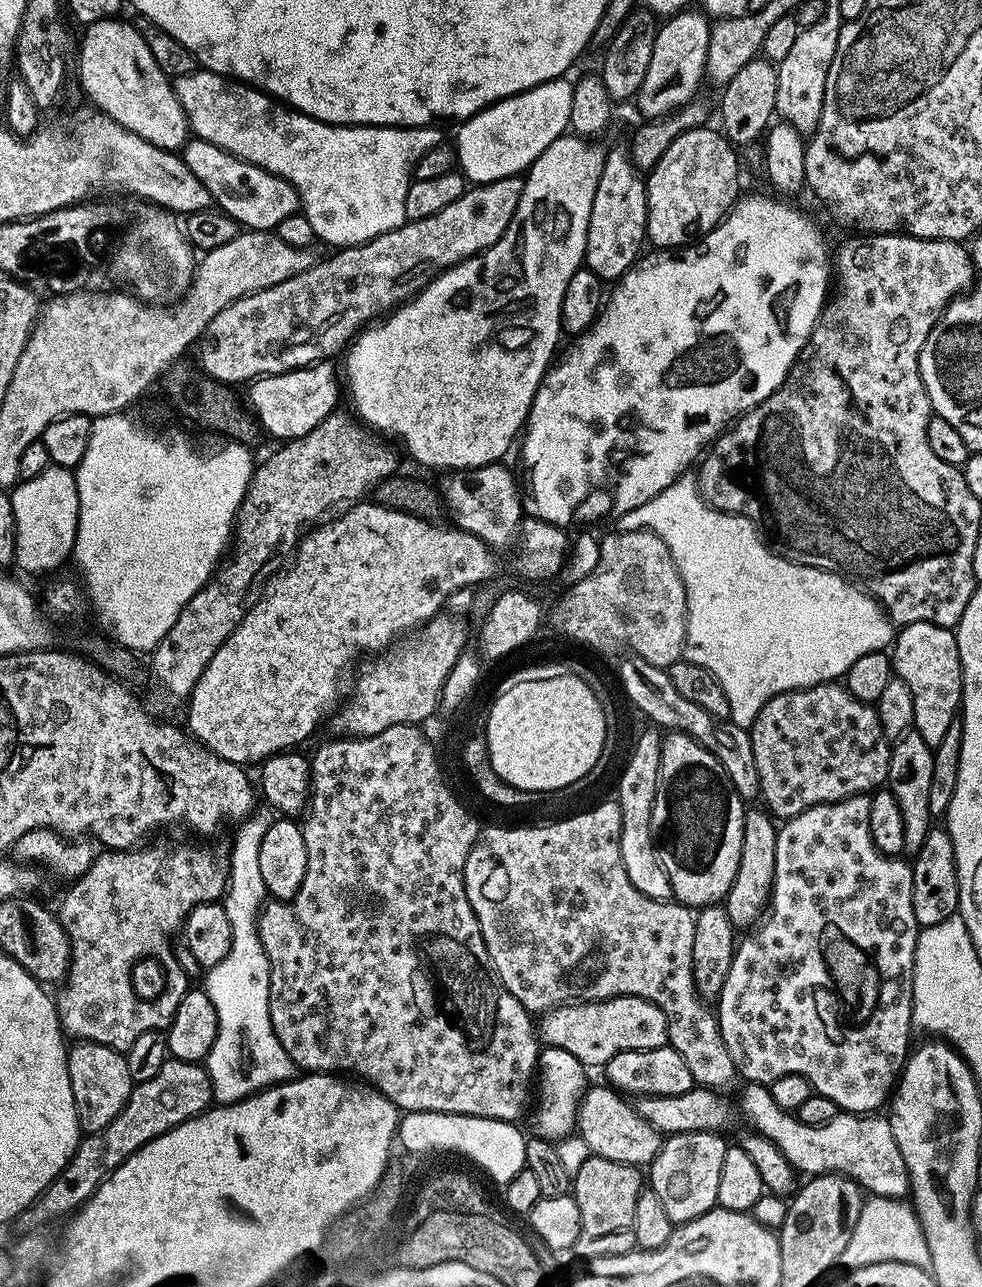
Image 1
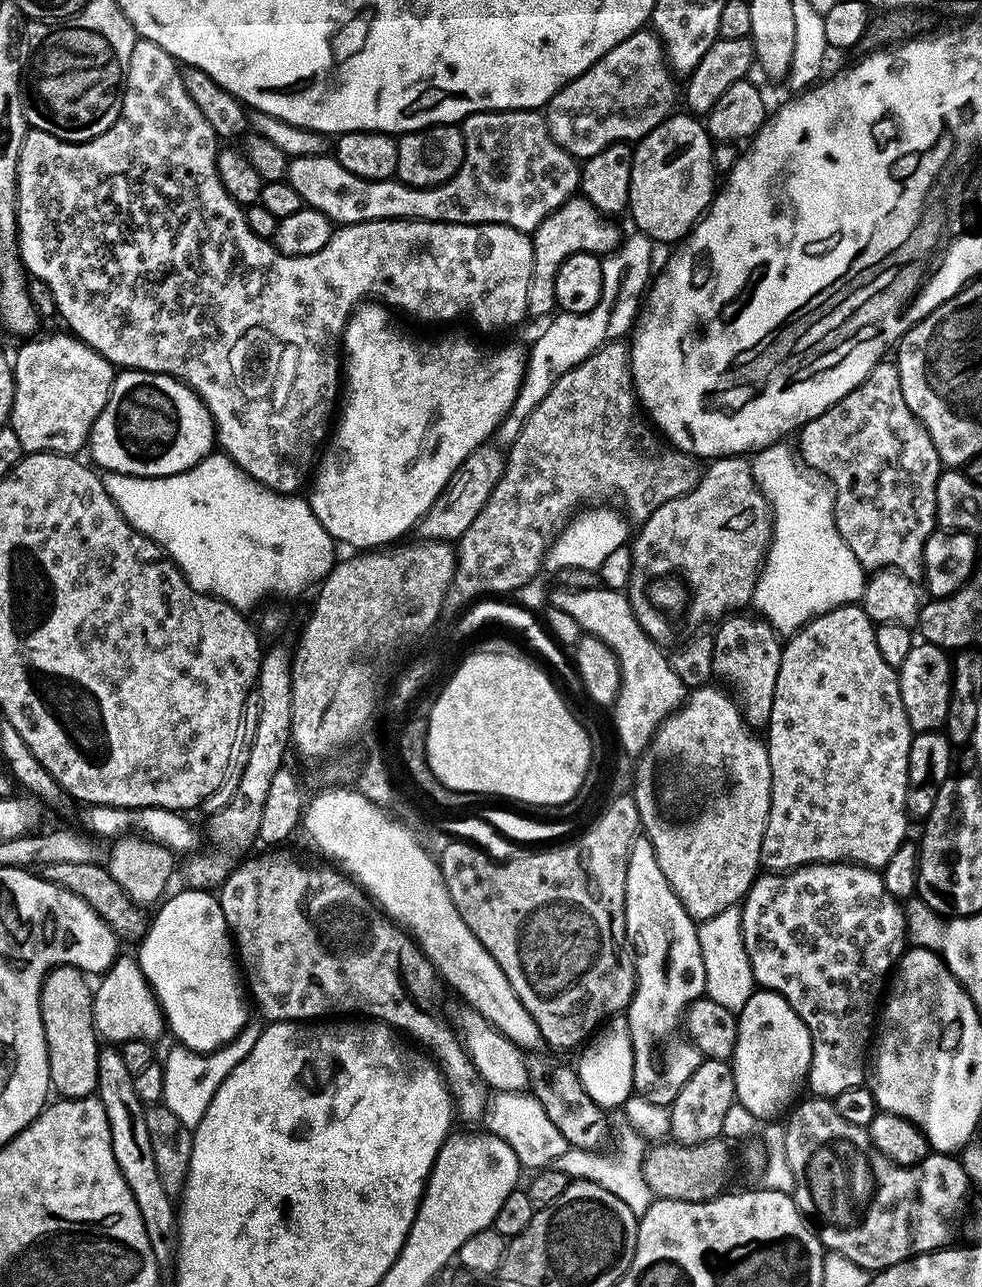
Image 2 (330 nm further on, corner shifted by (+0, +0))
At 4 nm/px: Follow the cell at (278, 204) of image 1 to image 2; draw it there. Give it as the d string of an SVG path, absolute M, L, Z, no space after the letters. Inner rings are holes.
M480 112L462 125L466 138L466 158L453 180L447 180L439 188L409 188L399 180L370 182L350 174L346 166L339 164L328 154L305 159L295 165L290 183L301 195L307 207L318 210L330 218L333 225L369 224L383 220L425 220L439 224L475 224L487 226L501 224L519 232L533 234L552 214L559 212L563 204L580 192L581 165L554 138L548 129L545 113L531 112Z

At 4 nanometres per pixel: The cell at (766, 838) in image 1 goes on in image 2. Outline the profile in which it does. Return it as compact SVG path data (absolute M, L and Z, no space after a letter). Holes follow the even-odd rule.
M756 614L751 615L729 615L719 621L717 628L720 629L714 632L714 673L719 679L721 676L728 680L727 687L734 693L734 699L749 726L754 730L764 730L772 722L778 670L782 670L785 645L767 620Z

